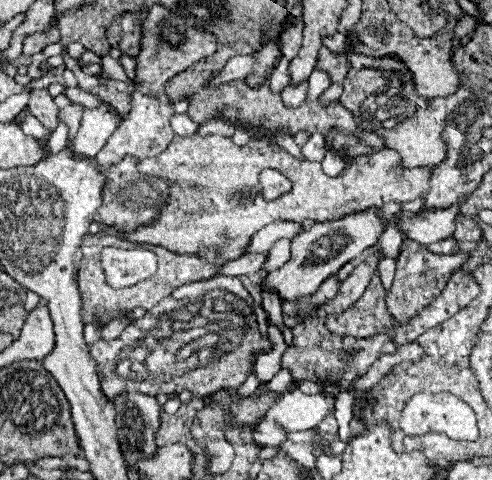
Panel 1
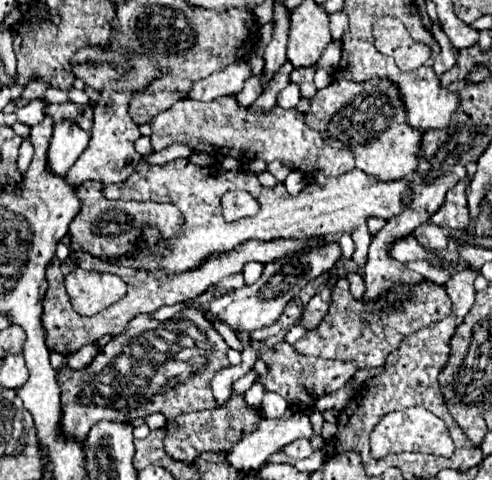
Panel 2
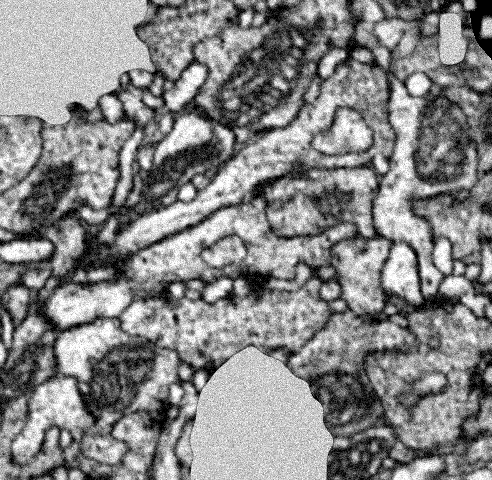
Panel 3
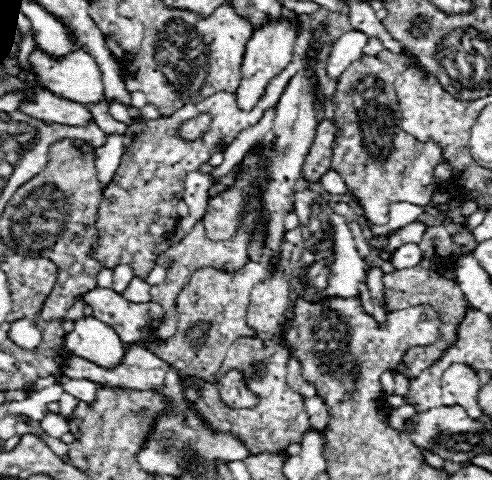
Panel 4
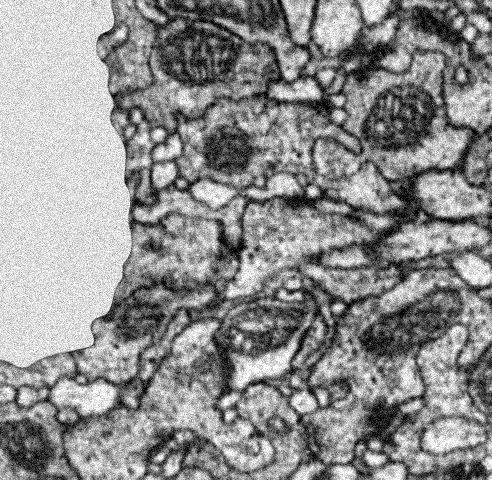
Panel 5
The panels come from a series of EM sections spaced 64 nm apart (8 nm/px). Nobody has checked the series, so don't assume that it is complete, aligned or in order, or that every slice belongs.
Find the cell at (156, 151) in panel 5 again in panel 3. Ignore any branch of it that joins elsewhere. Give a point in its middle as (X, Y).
(330, 290)

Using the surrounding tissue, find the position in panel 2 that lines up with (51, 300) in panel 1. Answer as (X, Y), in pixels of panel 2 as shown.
(19, 327)

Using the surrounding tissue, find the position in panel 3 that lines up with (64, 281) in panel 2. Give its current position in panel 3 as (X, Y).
(371, 133)

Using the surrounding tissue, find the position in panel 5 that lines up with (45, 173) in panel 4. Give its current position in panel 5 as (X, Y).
(233, 41)

